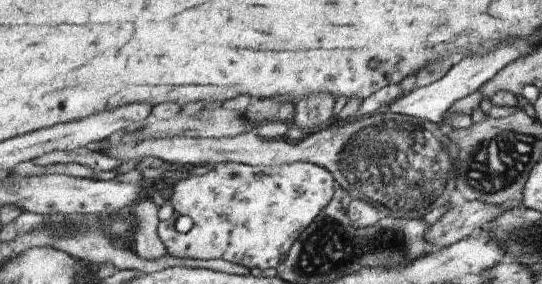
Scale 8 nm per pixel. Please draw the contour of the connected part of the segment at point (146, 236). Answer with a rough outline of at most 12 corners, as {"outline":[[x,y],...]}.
{"outline":[[150,195],[135,209],[134,249],[146,260],[169,253],[159,232],[159,209]]}

